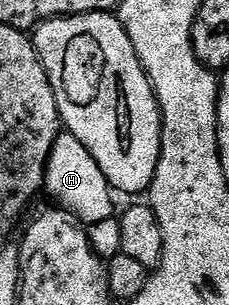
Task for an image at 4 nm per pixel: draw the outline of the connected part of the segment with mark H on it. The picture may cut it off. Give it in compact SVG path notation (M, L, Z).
M66 132L60 133L53 144L51 155L47 161L45 194L52 198L56 207L74 216L80 223L94 224L112 217L116 212L113 191L105 180L101 168L89 156L89 152L76 138Z

